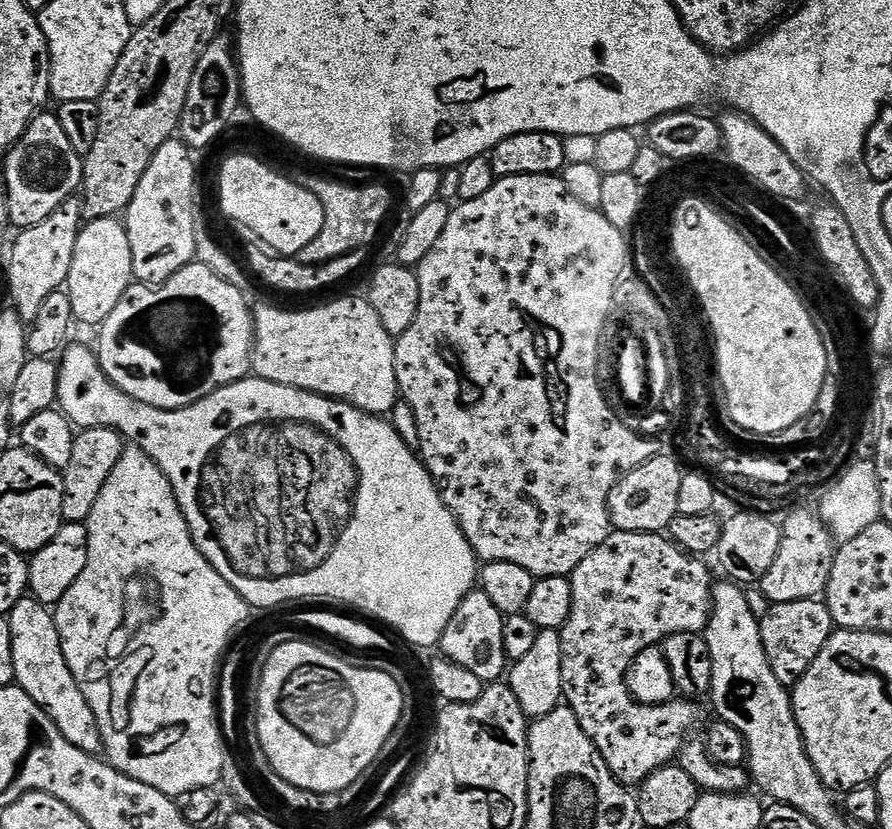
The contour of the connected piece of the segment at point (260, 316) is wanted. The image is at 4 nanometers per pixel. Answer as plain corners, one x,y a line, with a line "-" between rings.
344,296
341,300
332,300
329,304
324,304
321,308
304,308
301,312
287,312
284,308
256,308
254,312
254,327
256,329
256,343
252,345
252,372
259,379
269,380
282,386
291,388
301,388
307,392
313,392
319,396
328,396
331,400
343,400
346,404
353,404
358,410
369,412
371,416
387,417
392,408
401,399
400,387
396,381
396,367
394,366
394,354
396,345
394,338
382,326
382,321
378,319
378,314
374,314
374,306
363,296

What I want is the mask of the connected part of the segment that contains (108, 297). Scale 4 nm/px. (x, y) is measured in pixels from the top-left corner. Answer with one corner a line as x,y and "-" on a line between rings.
116,218
87,221
80,229
78,243
74,245
74,262
70,262
66,285
73,317
79,323
81,320
93,326
103,324
133,282
130,238
123,223

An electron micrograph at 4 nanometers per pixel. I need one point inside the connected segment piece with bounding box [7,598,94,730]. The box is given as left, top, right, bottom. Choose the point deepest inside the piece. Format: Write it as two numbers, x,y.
40,667

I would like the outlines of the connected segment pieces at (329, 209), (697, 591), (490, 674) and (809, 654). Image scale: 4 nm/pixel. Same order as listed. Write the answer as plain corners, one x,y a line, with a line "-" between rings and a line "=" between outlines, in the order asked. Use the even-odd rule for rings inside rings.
312,176
306,180
306,187
316,195
318,202
322,202
324,211
324,221
322,230
318,230
318,238
309,242
298,257
306,266
334,262
334,258
342,258
342,254
367,249
367,244
375,242
376,235
392,208
392,196
380,184
343,184
340,180
=
613,530
608,533
606,542
602,542
602,546
598,546
593,552
586,554
586,558
582,558
582,562
578,562
578,566
572,571
570,577
572,582
572,609
570,610
570,618
565,622
563,628
559,629
560,641
562,642
563,699
566,701
567,707
574,710
578,722
582,722
582,730
586,730
590,742
594,742
594,746
602,754
602,758
606,762
608,769
625,786
639,785
640,781
645,780
647,776
652,776
660,768
673,763
679,757
689,734
693,733
690,731
693,730
698,722
700,712
697,707
699,705
686,698
674,698
670,703
666,704
638,703
628,690
627,675
630,666
634,662
634,658
638,658
638,654
642,654
642,650
659,645
670,634
682,634
683,632
703,633
708,619
712,617
712,590
714,587
712,572
703,564
704,562
703,559
685,552
677,544
672,543
667,535
655,532
617,532
=
483,590
468,592
458,610
454,610
454,618
442,634
438,645
439,655
458,666
466,666
466,670
470,670
486,682
499,681
510,664
506,646
502,644
504,617
498,606
494,606
494,602
486,598
=
820,598
773,604
766,618
759,621
762,646
774,670
774,678
786,686
794,686
804,677
834,631
828,605

